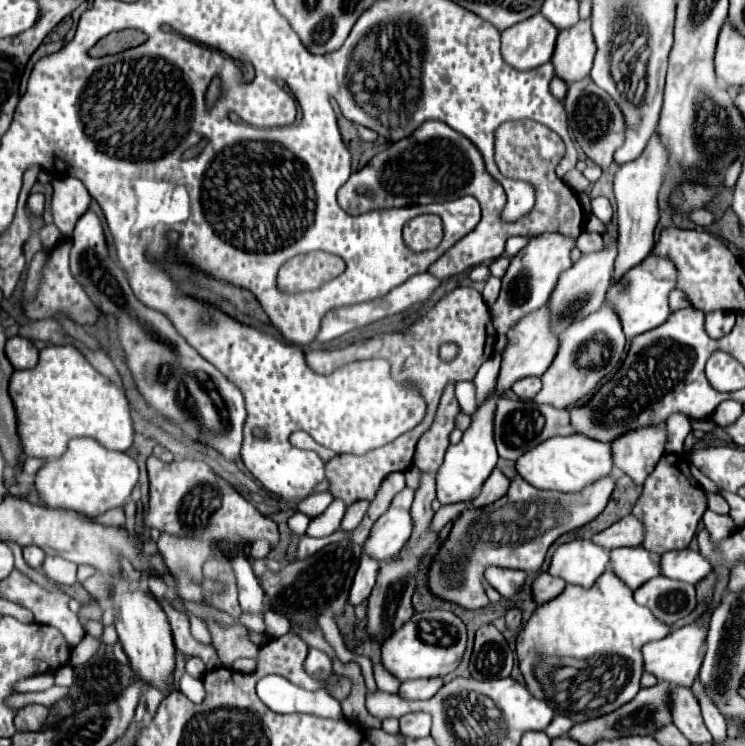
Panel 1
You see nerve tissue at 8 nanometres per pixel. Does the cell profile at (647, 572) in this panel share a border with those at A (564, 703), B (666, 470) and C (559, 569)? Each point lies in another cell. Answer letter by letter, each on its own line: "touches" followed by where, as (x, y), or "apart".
A: touches (620, 578)
B: touches (651, 550)
C: touches (609, 558)

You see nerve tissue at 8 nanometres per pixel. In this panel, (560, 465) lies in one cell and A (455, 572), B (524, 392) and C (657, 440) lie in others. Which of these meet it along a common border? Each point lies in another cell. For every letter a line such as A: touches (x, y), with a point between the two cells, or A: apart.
A: touches (561, 491)
B: apart
C: touches (613, 456)

